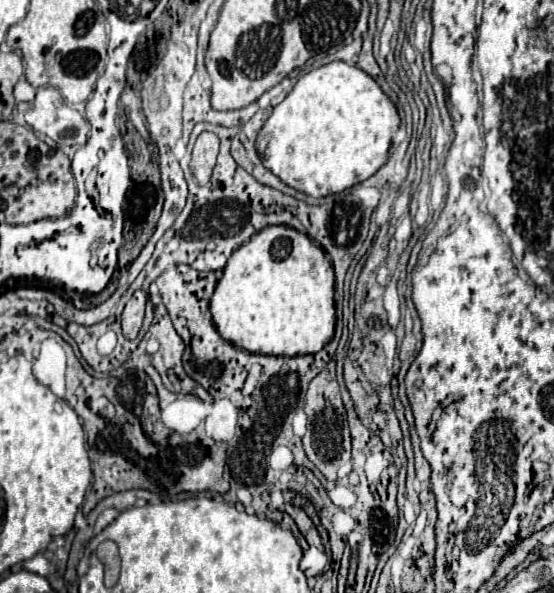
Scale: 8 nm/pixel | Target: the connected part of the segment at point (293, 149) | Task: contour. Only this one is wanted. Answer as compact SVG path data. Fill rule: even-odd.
M347 62L319 66L299 78L257 136L263 166L311 198L343 192L371 178L389 160L399 114L379 84Z

